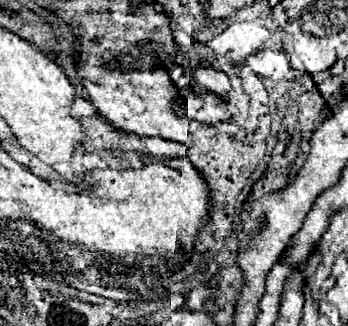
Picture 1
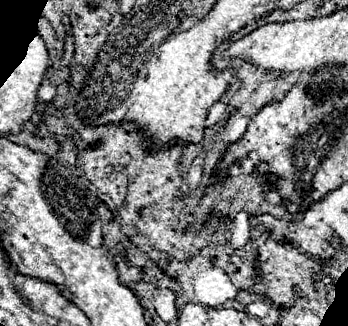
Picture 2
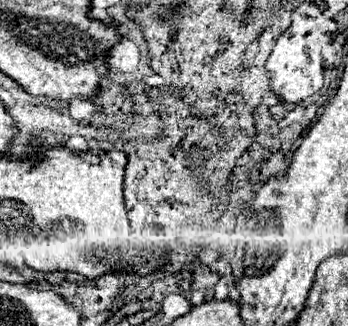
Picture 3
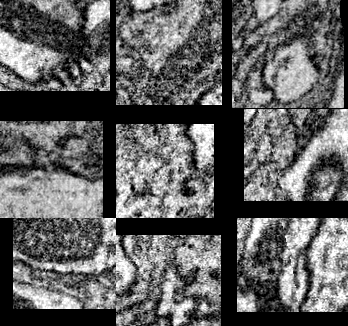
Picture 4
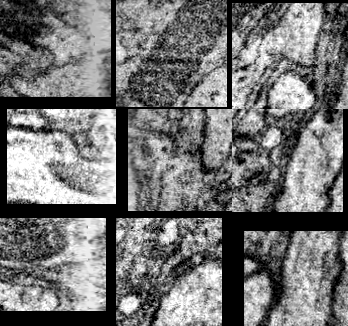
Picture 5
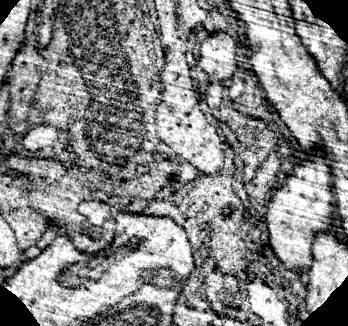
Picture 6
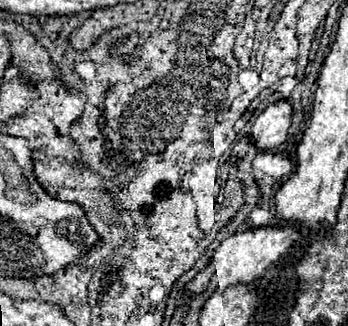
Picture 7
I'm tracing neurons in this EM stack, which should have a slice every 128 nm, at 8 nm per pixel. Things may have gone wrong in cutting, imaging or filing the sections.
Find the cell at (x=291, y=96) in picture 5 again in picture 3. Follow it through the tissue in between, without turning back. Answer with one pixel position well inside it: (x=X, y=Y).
(x=296, y=69)

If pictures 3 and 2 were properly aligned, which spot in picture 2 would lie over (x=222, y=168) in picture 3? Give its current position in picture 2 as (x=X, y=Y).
(x=145, y=212)

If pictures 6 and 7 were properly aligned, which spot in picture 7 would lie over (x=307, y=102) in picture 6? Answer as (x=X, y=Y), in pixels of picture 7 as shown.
(x=307, y=202)

